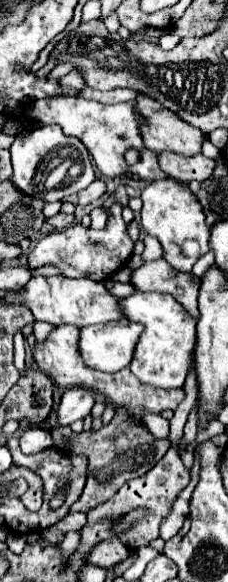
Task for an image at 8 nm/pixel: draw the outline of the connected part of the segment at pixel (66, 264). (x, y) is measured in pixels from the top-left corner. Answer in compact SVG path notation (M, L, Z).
M114 201L108 209L108 223L104 229L84 227L82 223L74 223L64 231L52 231L42 237L36 247L28 253L30 269L42 265L54 265L66 277L86 277L90 281L108 281L120 267L128 263L134 251L134 241L126 233L126 223L122 219L122 205Z

